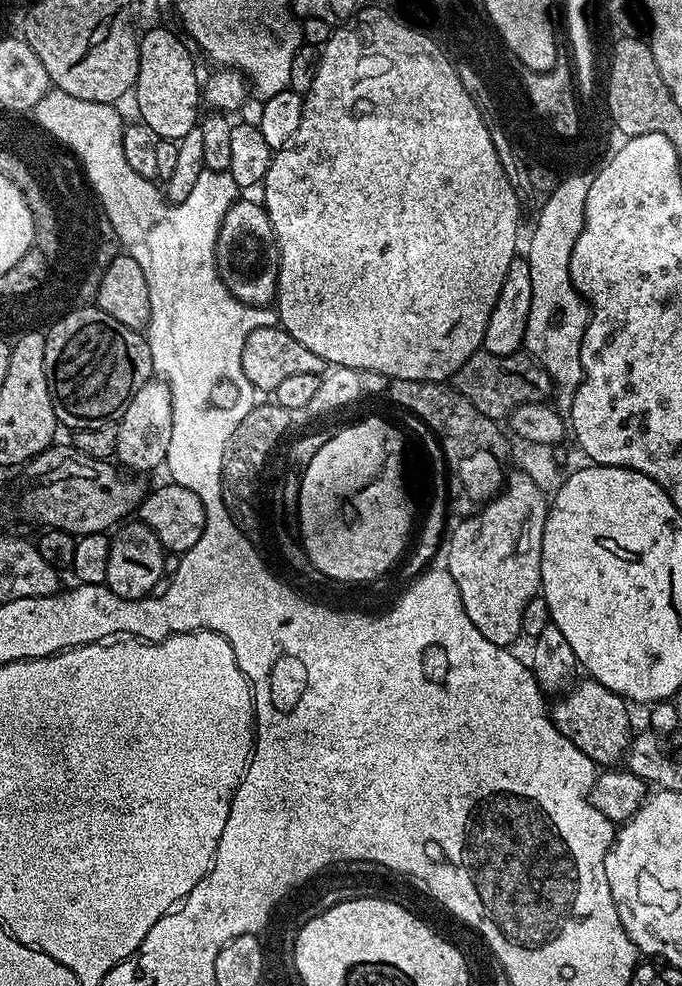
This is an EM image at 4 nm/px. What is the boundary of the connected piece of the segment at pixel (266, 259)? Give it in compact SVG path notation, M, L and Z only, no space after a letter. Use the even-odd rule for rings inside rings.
M237 199L235 204L226 210L220 223L220 237L216 239L216 258L220 275L224 284L232 291L237 300L242 298L240 290L256 290L266 276L266 266L277 264L278 256L262 256L262 254L278 254L276 235L270 226L270 218L259 203L252 200Z

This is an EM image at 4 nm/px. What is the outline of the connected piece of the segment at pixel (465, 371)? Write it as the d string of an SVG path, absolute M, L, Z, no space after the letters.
M478 351L465 362L454 377L454 387L482 414L493 418L507 417L508 413L541 399L544 392L546 373L539 364L523 355L495 356Z

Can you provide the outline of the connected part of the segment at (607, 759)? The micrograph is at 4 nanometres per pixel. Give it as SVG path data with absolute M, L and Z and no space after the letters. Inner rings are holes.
M584 678L581 684L573 683L560 697L561 700L550 708L553 726L596 765L619 765L625 759L633 731L632 720L628 717L629 701L612 695L591 678Z

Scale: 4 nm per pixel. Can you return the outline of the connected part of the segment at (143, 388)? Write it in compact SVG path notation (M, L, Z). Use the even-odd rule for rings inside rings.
M152 378L145 379L144 383L137 388L135 394L129 398L127 404L124 405L122 411L119 413L118 421L120 420L120 424L117 423L115 425L115 463L119 465L121 469L129 468L129 470L124 470L132 474L140 474L136 472L152 472L159 464L161 467L168 459L168 451L170 450L170 430L172 429L172 395L170 394L167 383L165 383L163 379L156 379L157 380L152 380Z

